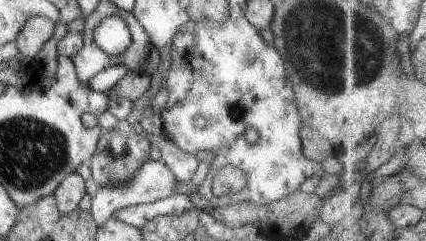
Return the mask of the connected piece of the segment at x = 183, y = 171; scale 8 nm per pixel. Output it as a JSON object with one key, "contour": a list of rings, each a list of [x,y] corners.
{"contour":[[[150,135],[149,141],[152,147],[157,148],[160,154],[159,160],[169,167],[172,175],[178,181],[188,182],[194,175],[199,159],[196,159],[194,154],[178,149],[172,142],[169,142],[161,135],[157,137]]]}

